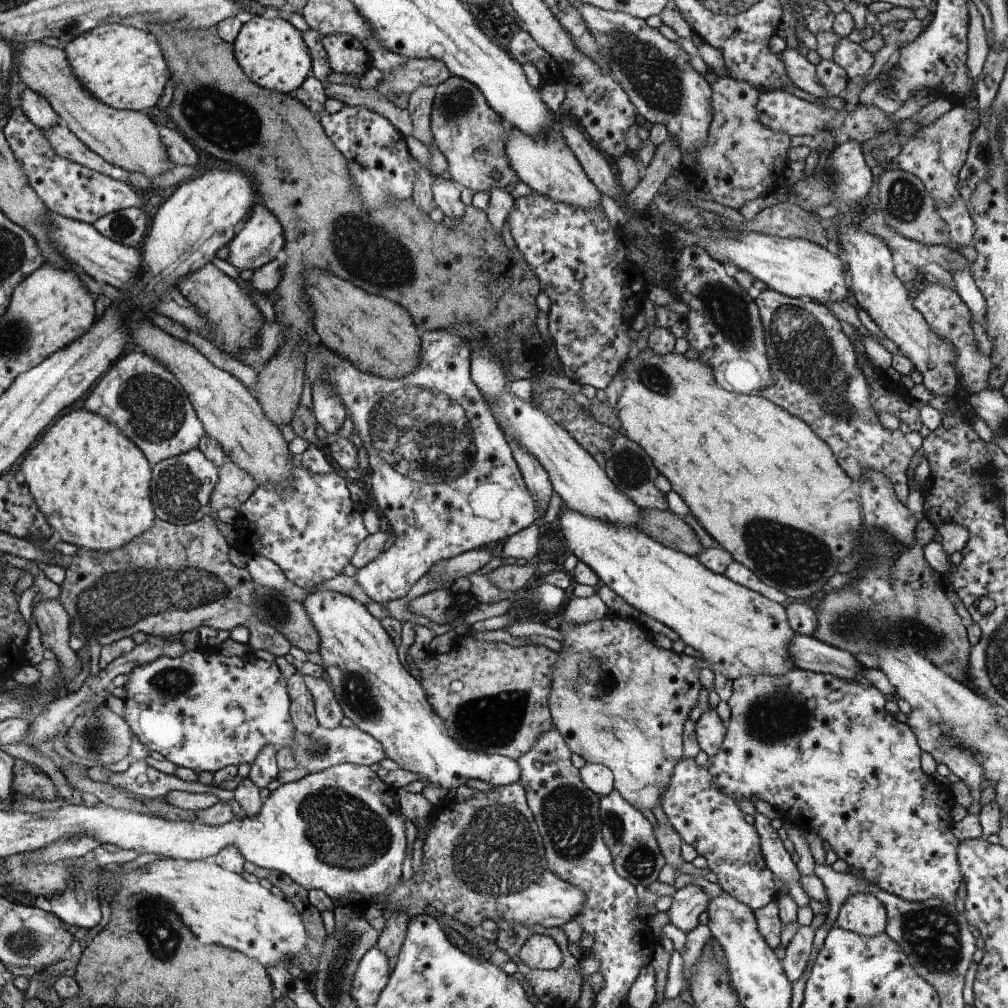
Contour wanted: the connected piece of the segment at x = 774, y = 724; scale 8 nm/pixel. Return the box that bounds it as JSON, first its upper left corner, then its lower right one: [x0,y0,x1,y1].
[709,668,964,904]

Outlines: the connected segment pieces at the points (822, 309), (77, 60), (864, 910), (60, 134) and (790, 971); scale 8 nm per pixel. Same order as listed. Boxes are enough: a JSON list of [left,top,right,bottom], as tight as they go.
[[754,289,924,504],[63,23,168,111],[836,890,888,937],[43,124,131,183],[782,925,815,982]]

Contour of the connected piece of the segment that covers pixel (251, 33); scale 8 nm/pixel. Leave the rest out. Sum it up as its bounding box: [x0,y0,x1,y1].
[232,15,312,95]

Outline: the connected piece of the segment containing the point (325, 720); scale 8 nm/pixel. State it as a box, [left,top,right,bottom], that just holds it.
[304,675,345,729]

